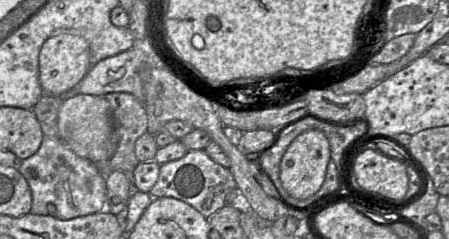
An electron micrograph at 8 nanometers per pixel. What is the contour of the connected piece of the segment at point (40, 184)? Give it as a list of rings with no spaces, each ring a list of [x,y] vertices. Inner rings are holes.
[[[44,136],[38,151],[27,159],[22,160],[18,171],[27,181],[32,197],[30,213],[36,215],[48,215],[47,205],[55,205],[55,217],[60,220],[70,220],[73,218],[87,216],[102,212],[106,207],[107,186],[106,179],[101,174],[98,167],[87,159],[77,156],[67,148],[60,139]],[[30,170],[37,171],[37,177],[30,174]]]

